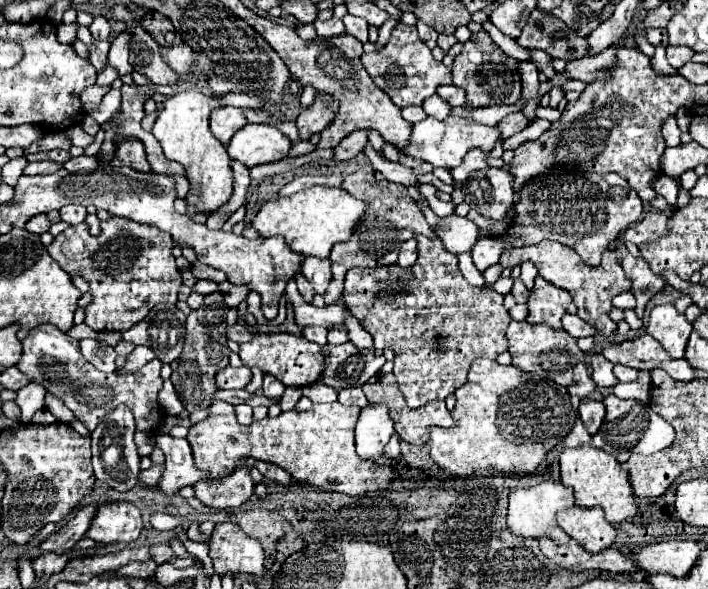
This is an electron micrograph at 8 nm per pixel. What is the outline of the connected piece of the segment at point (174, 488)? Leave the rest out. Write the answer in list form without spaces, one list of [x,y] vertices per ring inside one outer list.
[[[169,433],[157,435],[155,445],[165,453],[165,469],[159,479],[159,489],[165,495],[173,495],[187,485],[195,485],[205,479],[207,473],[193,465],[193,455],[187,439],[175,439]]]

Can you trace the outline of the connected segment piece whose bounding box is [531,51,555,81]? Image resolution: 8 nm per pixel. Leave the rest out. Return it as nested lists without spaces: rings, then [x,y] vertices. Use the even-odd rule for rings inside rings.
[[[531,51],[533,53],[533,61],[537,63],[539,71],[543,71],[547,75],[547,81],[551,81],[555,77],[555,71],[551,67],[551,57],[547,51]]]

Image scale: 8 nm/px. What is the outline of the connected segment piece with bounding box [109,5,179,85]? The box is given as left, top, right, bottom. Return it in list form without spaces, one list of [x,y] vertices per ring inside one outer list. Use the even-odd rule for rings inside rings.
[[[115,5],[109,17],[115,21],[123,21],[127,27],[135,31],[131,37],[131,53],[129,53],[129,63],[133,65],[133,69],[145,75],[155,85],[175,85],[179,75],[175,75],[175,71],[171,71],[171,67],[167,67],[167,63],[161,59],[159,45],[141,27],[141,23],[133,19],[133,13],[127,11],[123,5]]]

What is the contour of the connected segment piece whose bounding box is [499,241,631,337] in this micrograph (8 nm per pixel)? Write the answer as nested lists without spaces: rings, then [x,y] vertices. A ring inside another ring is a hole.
[[[543,241],[539,245],[533,247],[521,247],[521,249],[507,249],[501,255],[501,265],[507,269],[513,269],[525,261],[535,263],[535,267],[539,269],[539,275],[553,283],[555,287],[561,287],[565,291],[571,293],[573,303],[577,305],[577,315],[587,321],[589,325],[593,325],[603,337],[611,337],[617,331],[617,325],[607,317],[607,313],[611,311],[611,299],[623,291],[631,291],[631,281],[627,281],[625,271],[621,269],[619,261],[617,261],[617,253],[615,251],[607,251],[603,255],[603,261],[599,267],[589,267],[587,263],[583,263],[579,259],[579,255],[575,251],[571,251],[571,247],[565,247],[557,241]]]

